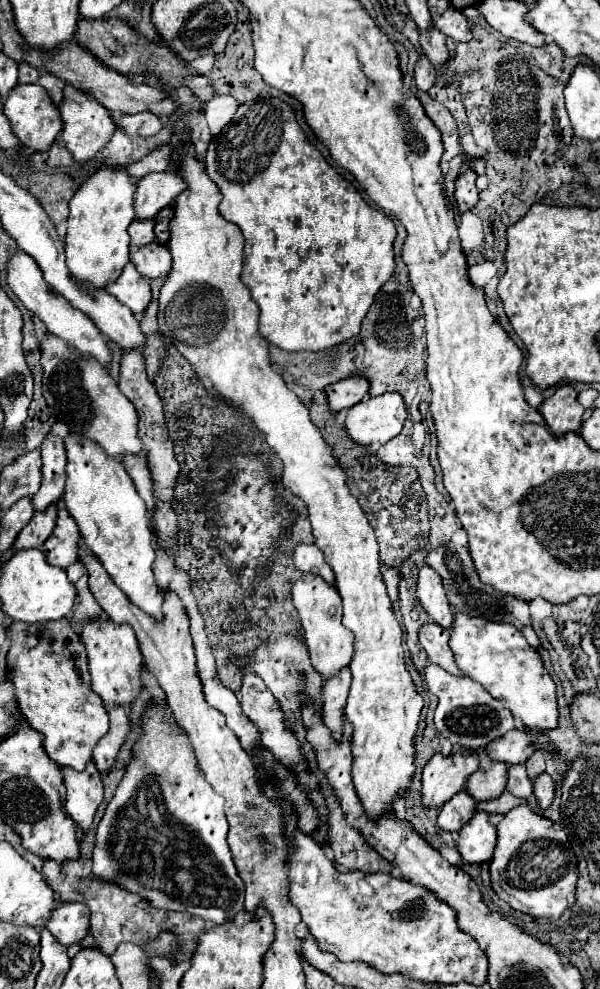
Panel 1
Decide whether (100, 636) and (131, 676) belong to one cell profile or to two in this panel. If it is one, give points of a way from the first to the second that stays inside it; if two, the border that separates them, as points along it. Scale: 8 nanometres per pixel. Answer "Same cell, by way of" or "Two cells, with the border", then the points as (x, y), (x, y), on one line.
Same cell, by way of (132, 674)

